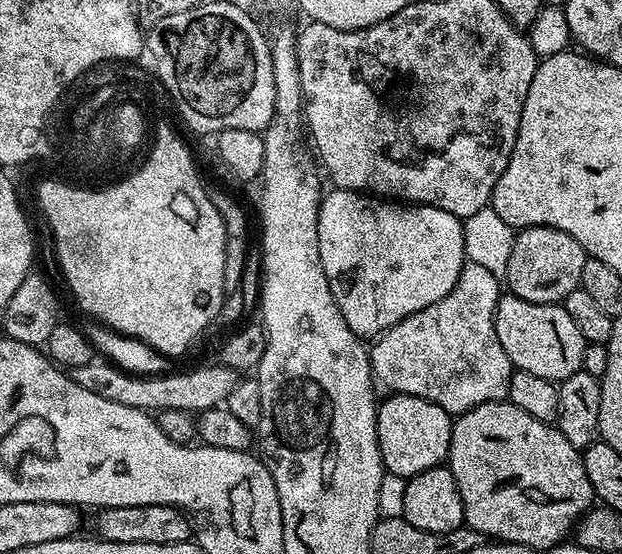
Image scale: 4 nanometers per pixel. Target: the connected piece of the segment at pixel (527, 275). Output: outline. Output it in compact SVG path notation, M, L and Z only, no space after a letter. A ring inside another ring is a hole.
M522 227L513 236L511 257L503 279L508 290L523 301L560 304L581 285L587 256L579 241L554 227Z

